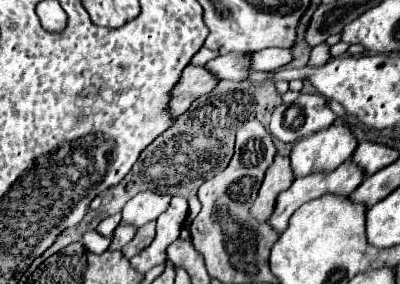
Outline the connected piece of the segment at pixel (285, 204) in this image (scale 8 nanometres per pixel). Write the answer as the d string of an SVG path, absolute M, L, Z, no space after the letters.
M344 162L338 166L338 170L330 174L310 174L310 178L298 178L292 182L292 186L282 192L276 200L274 212L268 218L268 224L272 230L282 234L288 228L290 216L306 202L320 198L324 194L336 194L336 196L350 196L354 188L360 186L364 180L362 168L358 168L354 162Z

